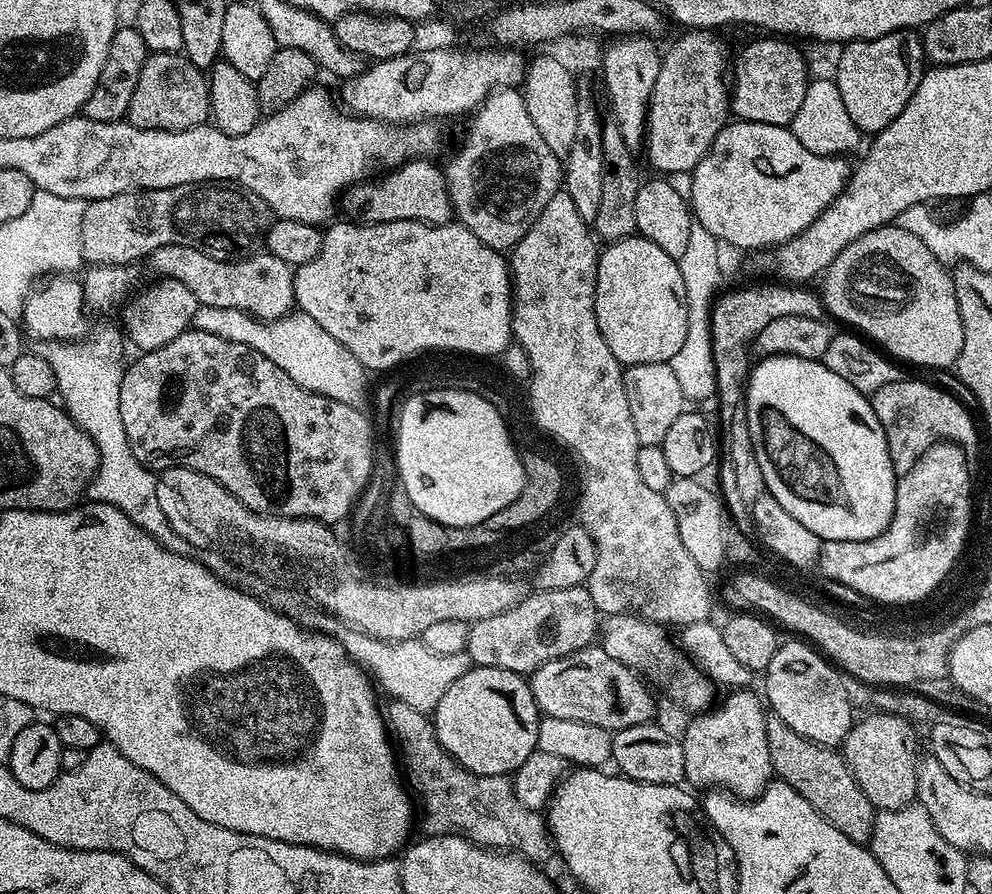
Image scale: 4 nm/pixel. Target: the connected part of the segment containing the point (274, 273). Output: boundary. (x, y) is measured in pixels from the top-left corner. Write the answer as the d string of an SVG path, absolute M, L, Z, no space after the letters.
M171 244L158 246L158 250L146 257L146 264L157 272L157 277L182 282L182 286L186 286L186 290L196 296L197 305L242 310L255 320L277 320L287 316L293 311L296 302L292 277L294 268L267 250L234 260L219 260L202 250L194 250L194 246Z

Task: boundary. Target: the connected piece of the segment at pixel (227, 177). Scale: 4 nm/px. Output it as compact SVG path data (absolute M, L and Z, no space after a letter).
M313 86L290 106L265 115L246 134L227 136L218 130L182 130L184 136L180 136L180 144L188 148L188 140L192 140L192 184L235 182L239 187L258 194L258 198L262 198L279 219L320 226L329 219L327 216L331 214L332 207L335 204L337 207L341 193L363 181L368 167L375 160L391 170L413 158L433 155L431 152L436 148L435 123L397 126L384 124L381 120L367 120L365 116L345 114L337 108L332 105L332 96L326 89Z

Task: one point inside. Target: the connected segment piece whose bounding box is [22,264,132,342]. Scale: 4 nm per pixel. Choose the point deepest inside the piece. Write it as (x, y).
(56, 312)

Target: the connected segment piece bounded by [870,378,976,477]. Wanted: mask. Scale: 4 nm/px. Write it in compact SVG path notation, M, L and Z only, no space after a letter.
M901 378L898 382L884 385L870 399L878 420L884 426L890 462L897 477L906 475L910 466L914 466L914 462L918 462L932 444L951 442L965 450L971 450L976 444L976 424L971 414L950 393L924 380Z

